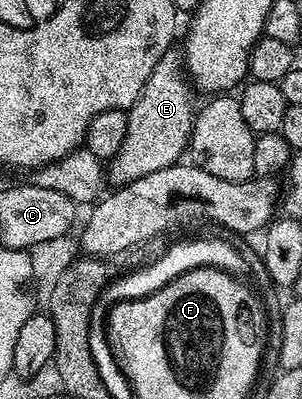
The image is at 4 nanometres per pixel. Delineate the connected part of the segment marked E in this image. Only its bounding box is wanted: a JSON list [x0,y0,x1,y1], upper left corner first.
[108,47,193,186]

